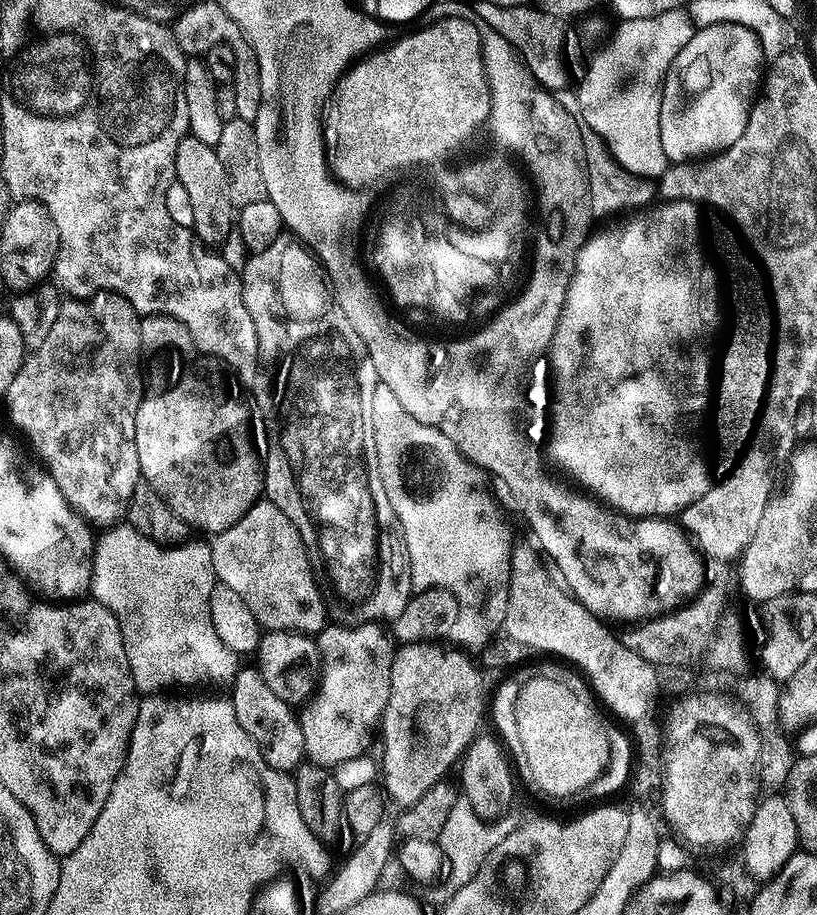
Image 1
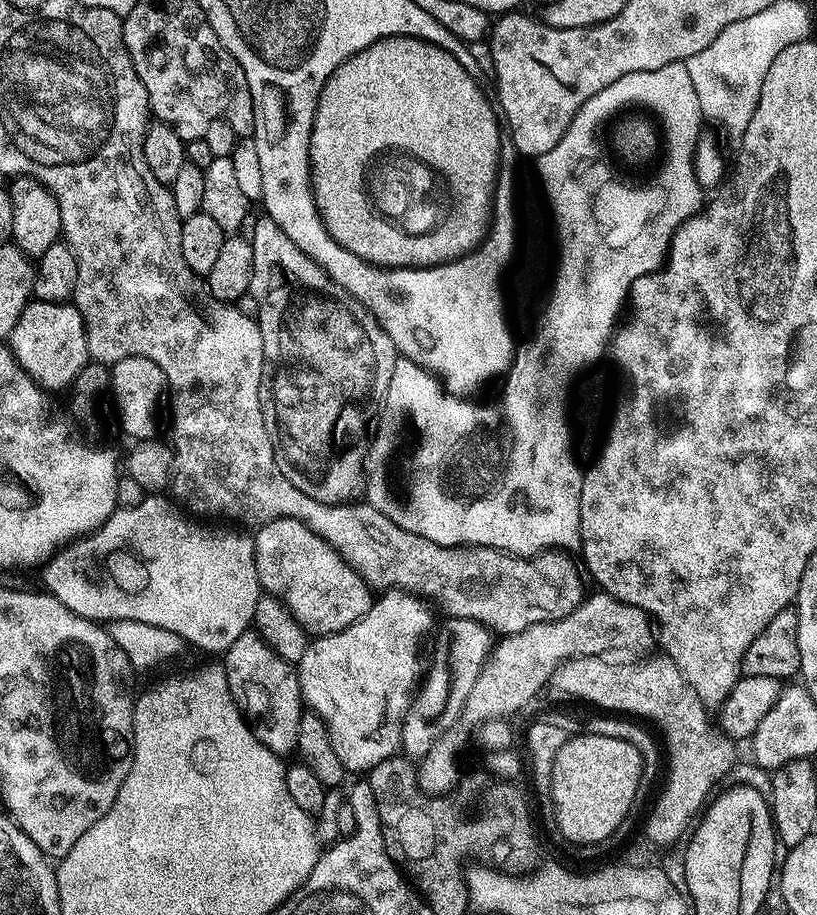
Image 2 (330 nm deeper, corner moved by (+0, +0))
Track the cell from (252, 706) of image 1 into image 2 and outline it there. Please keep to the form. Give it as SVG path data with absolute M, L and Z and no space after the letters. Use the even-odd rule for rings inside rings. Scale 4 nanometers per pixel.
M254 630L238 634L223 657L232 701L244 713L254 738L276 756L288 758L296 752L298 722L302 715L300 678L297 669L282 659Z

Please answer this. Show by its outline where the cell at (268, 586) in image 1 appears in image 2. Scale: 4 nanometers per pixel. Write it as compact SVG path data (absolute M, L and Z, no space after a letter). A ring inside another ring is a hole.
M282 518L255 529L256 569L260 587L276 596L304 627L309 637L346 630L370 610L373 589L314 530L302 522Z

